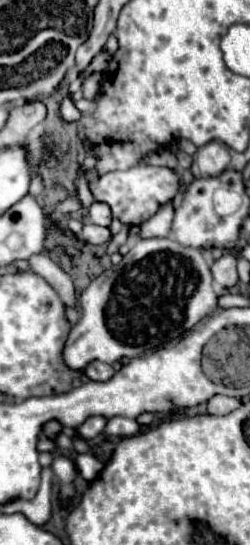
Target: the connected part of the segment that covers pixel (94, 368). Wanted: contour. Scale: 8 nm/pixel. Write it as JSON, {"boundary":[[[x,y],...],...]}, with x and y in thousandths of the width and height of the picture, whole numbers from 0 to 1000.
{"boundary":[[[356,664],[356,672],[340,672],[340,690],[364,694],[364,697],[420,701],[420,697],[436,697],[452,686],[460,686],[452,672],[444,672],[444,668],[420,668],[420,664]]]}

